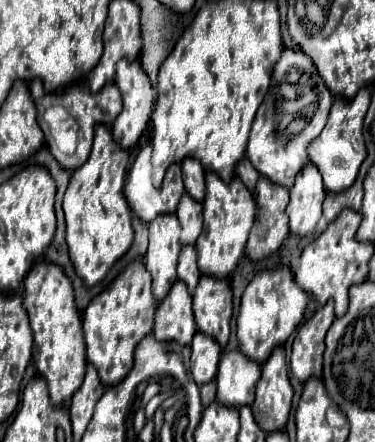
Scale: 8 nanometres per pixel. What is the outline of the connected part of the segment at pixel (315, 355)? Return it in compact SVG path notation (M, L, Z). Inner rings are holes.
M328 301L320 307L294 337L290 369L298 381L308 381L310 377L322 377L322 353L324 337L334 321L334 303Z

